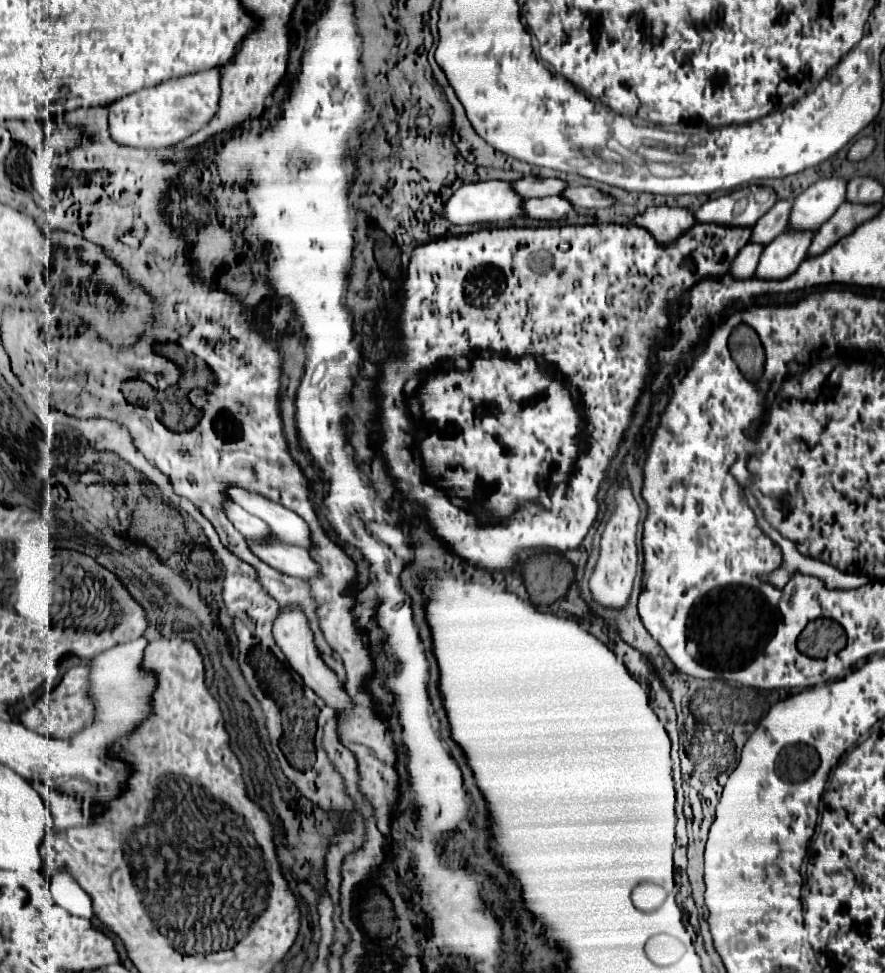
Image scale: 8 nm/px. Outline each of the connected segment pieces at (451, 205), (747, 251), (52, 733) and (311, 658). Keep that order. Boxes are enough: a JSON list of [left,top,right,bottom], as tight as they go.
[[442,181,522,225],[730,243,762,279],[18,665,94,739],[274,607,344,711]]

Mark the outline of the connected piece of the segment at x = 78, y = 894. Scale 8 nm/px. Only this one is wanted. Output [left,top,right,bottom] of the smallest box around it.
[52,871,92,919]

